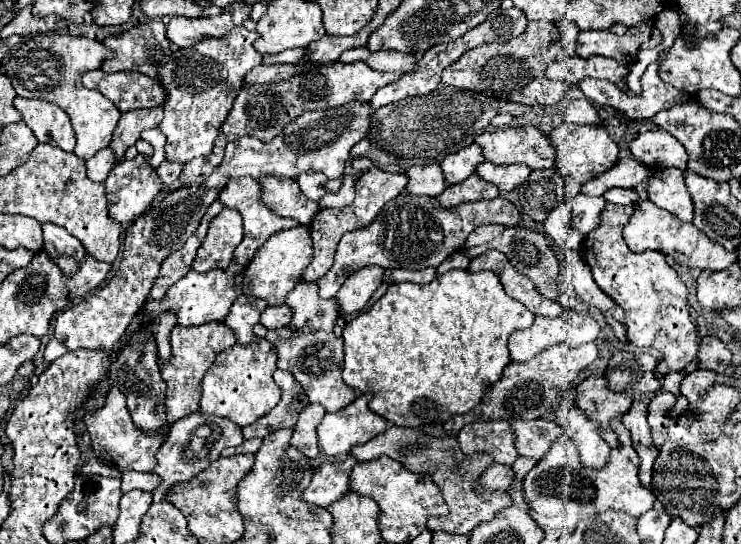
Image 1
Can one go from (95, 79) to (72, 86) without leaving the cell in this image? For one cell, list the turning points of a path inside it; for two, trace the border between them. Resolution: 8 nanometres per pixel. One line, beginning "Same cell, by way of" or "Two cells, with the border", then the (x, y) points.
Two cells, with the border (101, 69), (86, 72), (82, 76), (83, 85), (90, 90), (103, 94), (121, 113)

